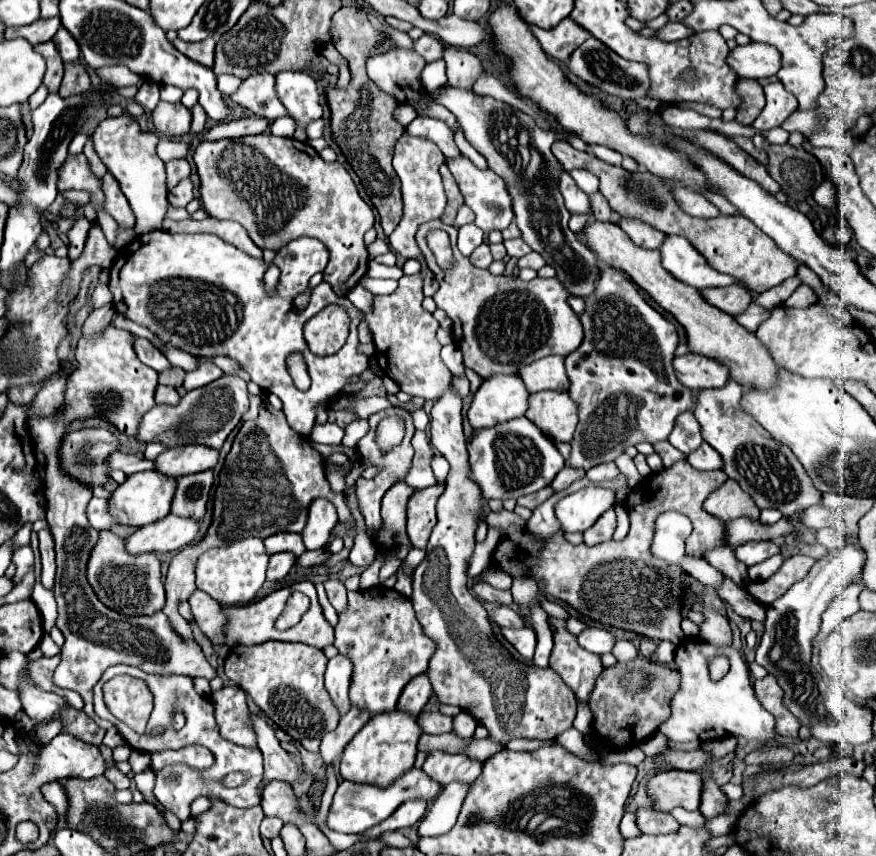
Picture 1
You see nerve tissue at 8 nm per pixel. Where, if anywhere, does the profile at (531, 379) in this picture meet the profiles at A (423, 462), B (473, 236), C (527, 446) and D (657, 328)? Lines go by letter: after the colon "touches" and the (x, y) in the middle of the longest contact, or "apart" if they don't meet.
A: apart
B: apart
C: apart
D: touches (567, 374)

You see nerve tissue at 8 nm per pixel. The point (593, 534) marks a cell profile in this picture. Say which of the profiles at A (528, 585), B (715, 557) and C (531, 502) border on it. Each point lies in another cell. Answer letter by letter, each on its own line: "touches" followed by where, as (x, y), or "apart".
A: apart
B: apart
C: apart

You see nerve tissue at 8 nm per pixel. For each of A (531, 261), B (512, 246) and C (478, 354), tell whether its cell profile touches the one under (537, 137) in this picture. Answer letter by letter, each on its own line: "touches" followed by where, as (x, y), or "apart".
A: touches (540, 254)
B: touches (525, 242)
C: touches (562, 284)

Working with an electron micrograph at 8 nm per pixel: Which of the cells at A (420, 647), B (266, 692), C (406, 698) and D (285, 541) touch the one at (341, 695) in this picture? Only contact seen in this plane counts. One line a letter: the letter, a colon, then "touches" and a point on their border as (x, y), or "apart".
A: touches (350, 675)
B: touches (328, 691)
C: apart
D: apart

